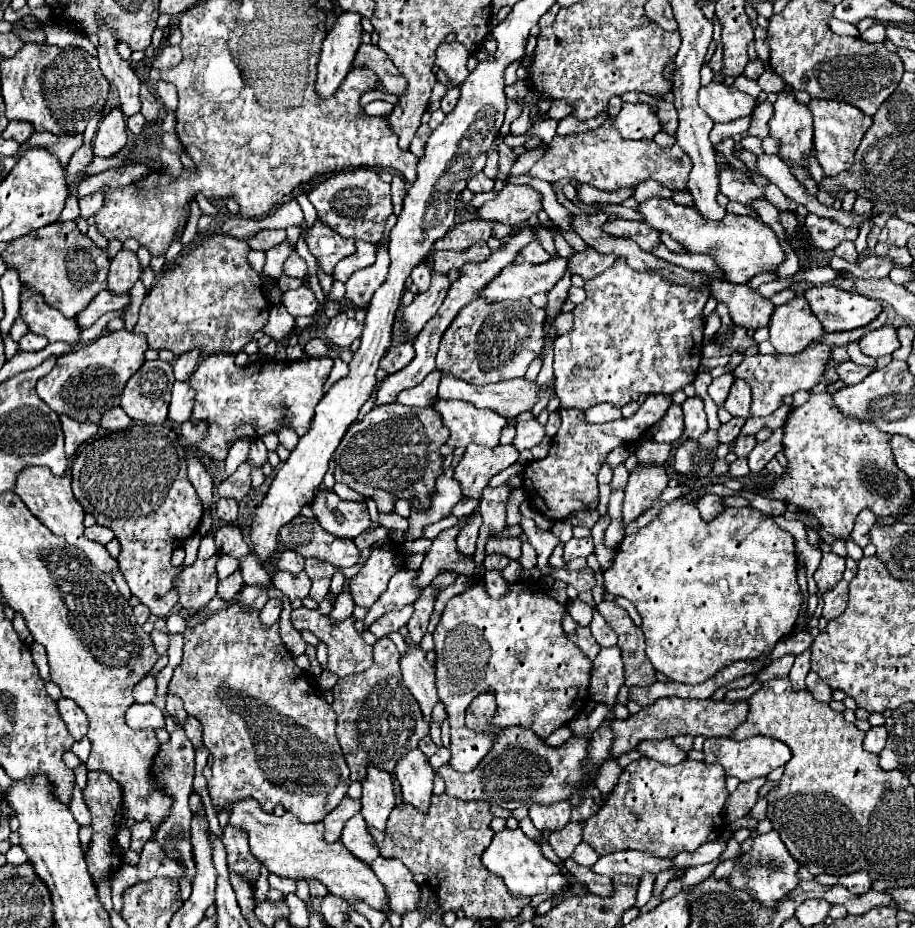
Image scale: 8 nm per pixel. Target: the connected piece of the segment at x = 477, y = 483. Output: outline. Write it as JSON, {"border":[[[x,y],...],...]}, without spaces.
{"border":[[[470,444],[454,468],[454,478],[462,484],[464,496],[480,498],[488,480],[518,460],[512,444],[496,444],[496,448]]]}

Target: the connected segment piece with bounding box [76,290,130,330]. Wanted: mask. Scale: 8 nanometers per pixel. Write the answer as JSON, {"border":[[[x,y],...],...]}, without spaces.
{"border":[[[102,290],[100,294],[96,294],[96,298],[92,298],[92,302],[80,314],[76,314],[76,324],[80,326],[80,330],[90,328],[102,314],[124,308],[128,302],[130,302],[128,294],[116,296],[116,294],[110,294],[108,290]]]}

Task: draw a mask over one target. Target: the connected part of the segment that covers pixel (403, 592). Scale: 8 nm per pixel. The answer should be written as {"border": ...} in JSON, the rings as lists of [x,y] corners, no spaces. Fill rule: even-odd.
{"border":[[[402,568],[400,572],[396,572],[390,582],[386,592],[370,606],[366,618],[364,618],[364,628],[370,628],[370,624],[374,624],[380,616],[384,616],[390,610],[400,610],[406,604],[414,602],[420,594],[418,588],[412,586],[412,578],[416,576],[416,570],[408,570]]]}

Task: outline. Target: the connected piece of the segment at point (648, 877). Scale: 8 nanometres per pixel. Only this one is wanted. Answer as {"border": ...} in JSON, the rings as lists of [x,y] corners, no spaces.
{"border":[[[645,873],[638,886],[635,907],[643,907],[651,898],[656,875]]]}

